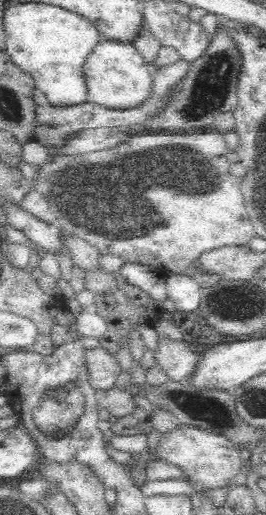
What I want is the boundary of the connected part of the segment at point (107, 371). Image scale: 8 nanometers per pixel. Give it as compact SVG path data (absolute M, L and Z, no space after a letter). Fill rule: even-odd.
M100 347L86 349L86 366L88 367L89 381L92 388L102 391L115 389L118 376L121 373L120 365Z

